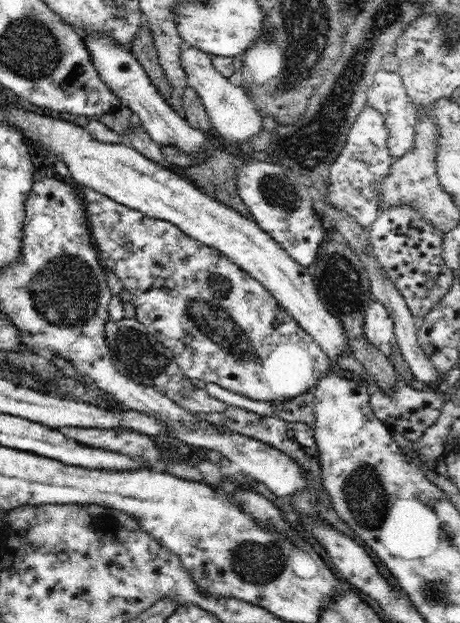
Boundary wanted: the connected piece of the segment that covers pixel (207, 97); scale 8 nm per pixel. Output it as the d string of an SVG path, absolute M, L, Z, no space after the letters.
M183 45L180 51L180 66L186 72L187 83L193 87L201 97L206 113L213 125L213 131L217 132L226 142L231 145L246 149L253 136L263 130L263 117L258 114L254 102L246 94L242 85L234 79L222 75L212 63L211 56L198 48Z

